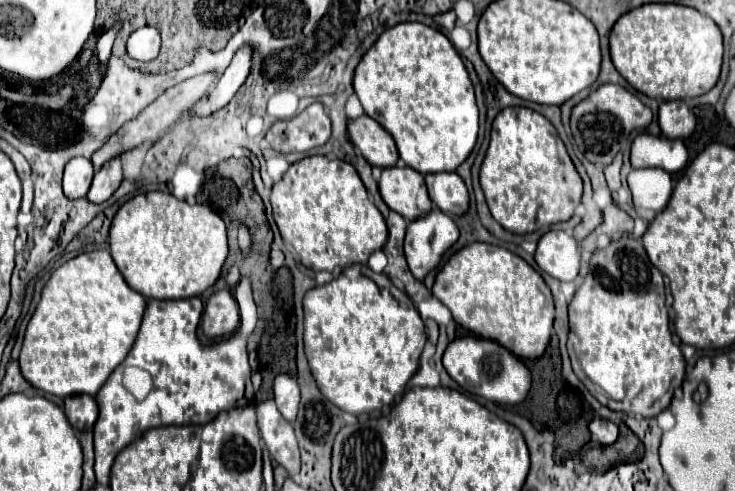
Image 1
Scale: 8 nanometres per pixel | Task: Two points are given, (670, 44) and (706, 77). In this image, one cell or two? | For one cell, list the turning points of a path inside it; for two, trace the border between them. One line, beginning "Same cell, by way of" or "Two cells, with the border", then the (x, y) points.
Same cell, by way of (681, 40)

